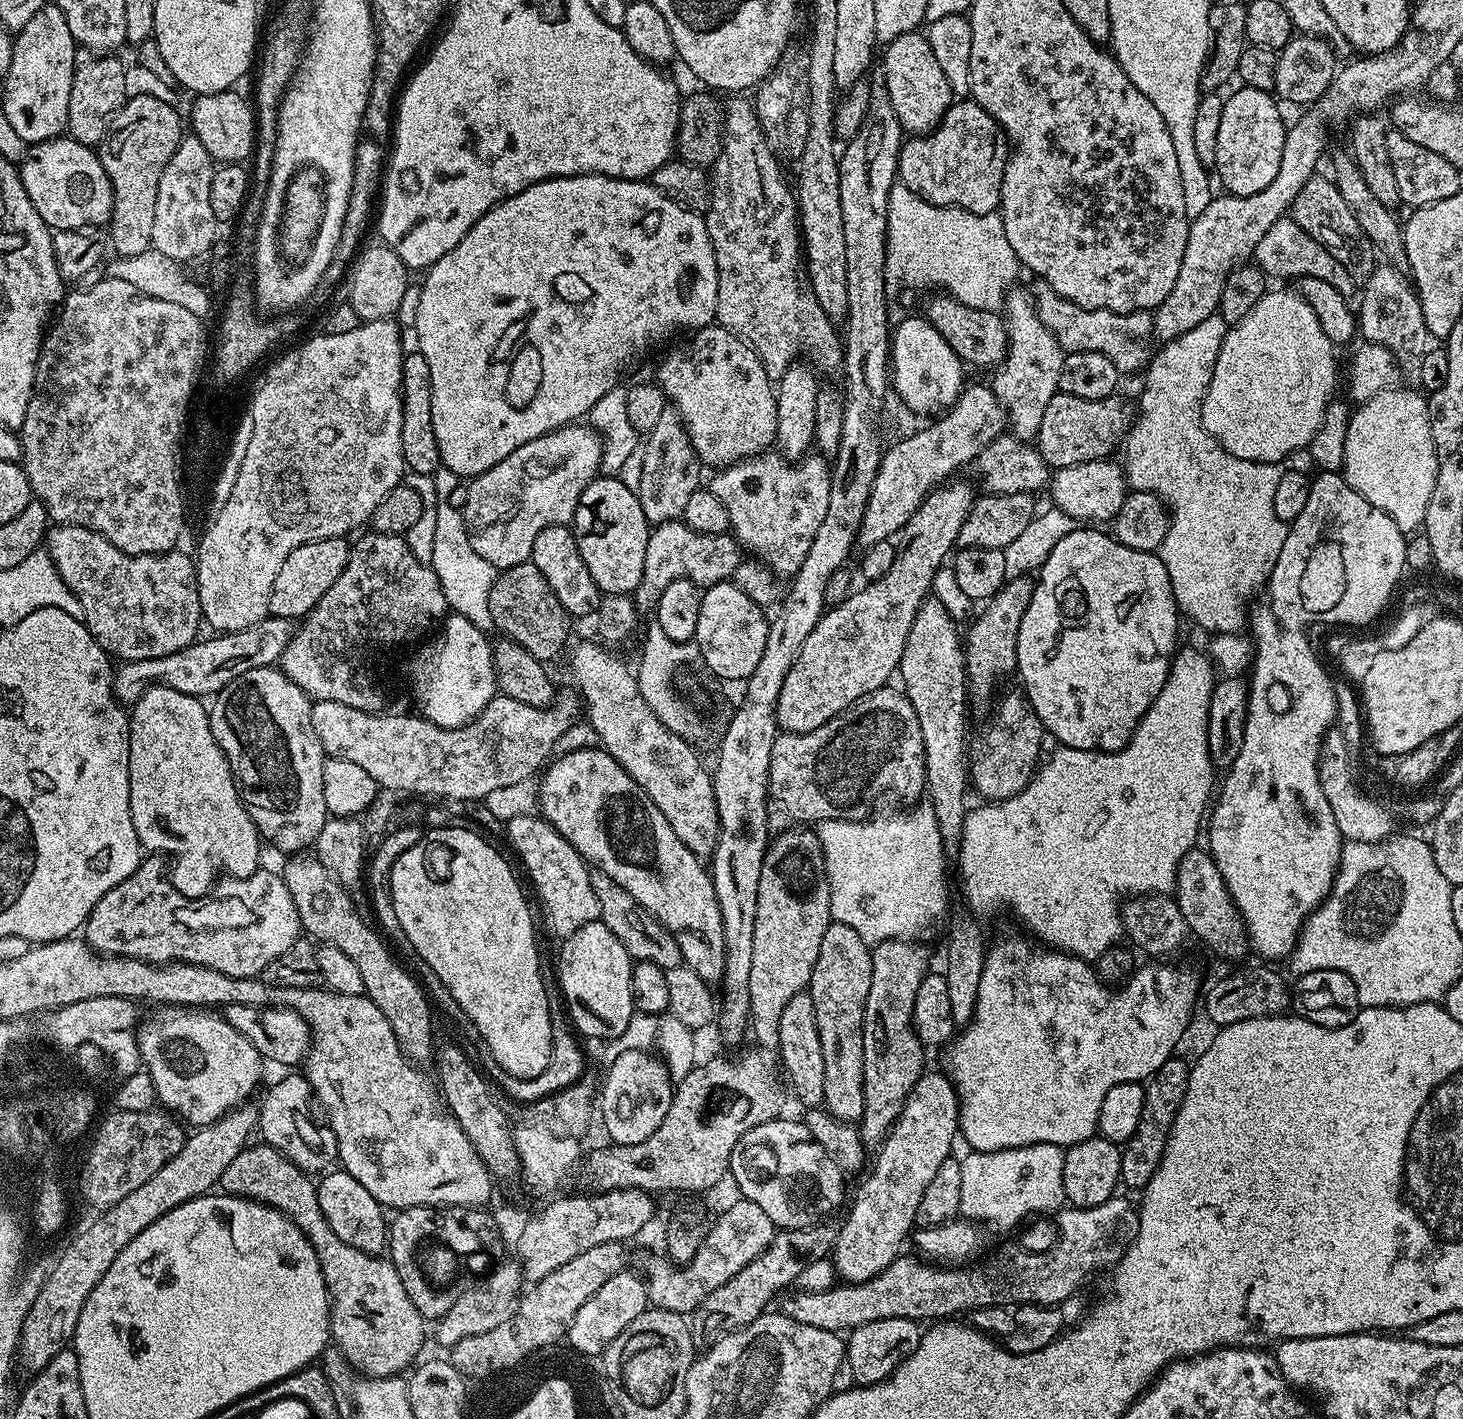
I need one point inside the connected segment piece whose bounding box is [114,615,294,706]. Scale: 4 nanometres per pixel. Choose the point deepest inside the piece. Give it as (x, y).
(203, 670)

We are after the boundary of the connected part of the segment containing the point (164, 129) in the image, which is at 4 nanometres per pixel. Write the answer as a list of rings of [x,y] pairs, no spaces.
[[[129,96],[114,118],[108,137],[99,145],[98,155],[110,178],[114,194],[110,248],[117,257],[137,256],[152,248],[158,182],[162,178],[162,170],[166,170],[166,164],[170,162],[174,150],[178,150],[186,132],[186,128],[180,125],[178,112],[175,107],[160,102],[158,98]]]

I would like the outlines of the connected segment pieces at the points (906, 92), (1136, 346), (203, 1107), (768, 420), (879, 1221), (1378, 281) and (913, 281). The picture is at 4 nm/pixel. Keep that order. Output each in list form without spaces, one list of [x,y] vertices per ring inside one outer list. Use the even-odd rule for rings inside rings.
[[[919,31],[907,32],[894,38],[883,49],[884,76],[882,82],[888,91],[890,106],[898,118],[901,129],[908,134],[927,134],[938,127],[946,110],[954,103],[952,87],[946,82],[946,74],[934,59],[927,35]]]
[[[1036,278],[1031,282],[1033,284],[1030,284],[1030,291],[1038,318],[1056,336],[1056,341],[1065,353],[1089,351],[1090,344],[1084,341],[1084,331],[1100,332],[1096,336],[1095,347],[1106,354],[1110,362],[1114,362],[1121,374],[1139,373],[1149,363],[1154,352],[1154,329],[1152,316],[1147,311],[1107,312],[1101,308],[1083,308],[1062,299],[1046,281]]]
[[[180,1010],[177,1013],[169,1020],[148,1020],[139,1025],[136,1042],[140,1046],[140,1058],[154,1082],[157,1101],[169,1113],[175,1114],[181,1121],[189,1120],[192,1126],[213,1124],[251,1097],[248,1095],[260,1080],[262,1058],[245,1036],[226,1023],[223,1015],[212,1010]]]
[[[709,326],[693,336],[684,353],[676,352],[661,362],[654,380],[679,414],[701,465],[713,464],[719,470],[771,449],[776,442],[776,393],[756,351],[729,328]]]
[[[925,1071],[917,1080],[917,1084],[905,1098],[904,1108],[895,1120],[887,1136],[879,1145],[880,1153],[876,1156],[876,1165],[872,1173],[860,1184],[856,1192],[856,1201],[840,1224],[836,1243],[832,1246],[830,1259],[836,1267],[836,1275],[848,1284],[865,1284],[870,1278],[882,1274],[886,1266],[890,1266],[901,1255],[904,1239],[914,1232],[912,1223],[918,1220],[918,1206],[922,1202],[922,1194],[926,1194],[926,1186],[934,1182],[934,1174],[938,1174],[938,1166],[953,1155],[952,1143],[958,1140],[960,1127],[960,1101],[956,1099],[956,1087],[947,1075],[940,1072]]]
[[[1384,262],[1377,267],[1376,271],[1370,274],[1368,280],[1363,281],[1364,297],[1360,300],[1358,307],[1358,332],[1363,339],[1378,346],[1385,347],[1386,350],[1396,359],[1396,364],[1400,370],[1401,377],[1405,381],[1419,381],[1422,370],[1422,358],[1426,358],[1430,347],[1430,337],[1428,327],[1424,321],[1424,311],[1420,305],[1420,298],[1416,295],[1415,287],[1409,282],[1403,271],[1397,270],[1391,264]]]
[[[899,182],[892,185],[890,190],[890,202],[888,203],[888,237],[884,242],[884,284],[889,293],[896,294],[899,288],[936,288],[932,290],[943,290],[947,295],[956,299],[957,304],[965,304],[978,310],[995,312],[1004,303],[1004,297],[1008,295],[1008,289],[1013,287],[1016,271],[1021,271],[1022,265],[1016,259],[1014,250],[1010,247],[1010,241],[1006,238],[1006,226],[1002,222],[999,211],[987,214],[974,214],[965,208],[940,208],[937,204],[931,204],[922,199],[918,194],[911,192],[906,185]]]

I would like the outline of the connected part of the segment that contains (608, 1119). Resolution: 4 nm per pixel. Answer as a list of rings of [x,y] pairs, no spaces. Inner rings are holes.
[[[630,1048],[619,1054],[621,1056],[609,1066],[604,1080],[602,1076],[598,1112],[604,1115],[604,1128],[612,1144],[646,1142],[646,1138],[662,1126],[662,1118],[666,1118],[666,1110],[670,1110],[674,1081],[663,1059],[651,1051]]]

